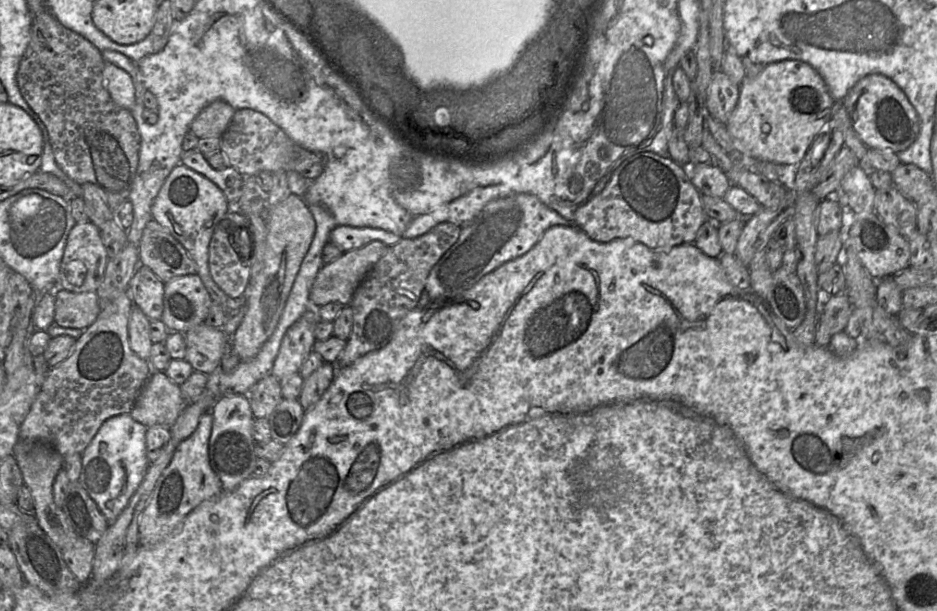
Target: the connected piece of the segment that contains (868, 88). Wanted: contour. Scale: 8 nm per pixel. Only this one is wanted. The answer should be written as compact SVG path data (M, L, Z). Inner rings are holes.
M882 74L863 77L841 103L847 110L852 128L869 149L898 153L918 137L920 123L914 107L899 86Z

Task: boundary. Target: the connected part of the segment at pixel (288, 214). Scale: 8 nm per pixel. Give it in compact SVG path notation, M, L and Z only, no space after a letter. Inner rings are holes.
M291 193L275 206L268 207L266 245L257 245L252 257L251 275L244 295L247 297L247 312L231 339L241 361L253 359L273 334L280 320L301 263L307 254L315 234L315 220L304 198Z

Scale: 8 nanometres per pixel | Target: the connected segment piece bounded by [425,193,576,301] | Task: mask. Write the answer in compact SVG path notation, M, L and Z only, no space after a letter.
M519 193L492 200L472 221L462 227L457 242L441 257L430 271L426 280L425 290L432 301L442 301L452 298L471 288L482 277L504 263L527 253L540 240L544 232L553 226L574 228L576 227L576 223L564 219L559 213L549 208L532 194Z

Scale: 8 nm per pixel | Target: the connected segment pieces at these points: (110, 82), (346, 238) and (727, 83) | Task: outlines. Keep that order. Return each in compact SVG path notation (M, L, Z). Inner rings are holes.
M106 62L103 77L112 99L119 106L131 110L135 103L135 87L130 74L124 69Z
M338 225L330 233L330 242L343 252L361 248L373 241L381 241L391 247L401 240L401 236L386 230L370 227Z
M713 71L707 92L707 111L715 120L726 124L737 105L740 85L734 84L722 71Z

